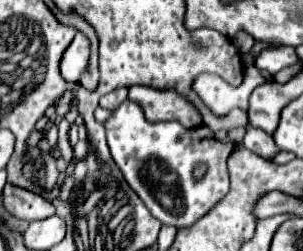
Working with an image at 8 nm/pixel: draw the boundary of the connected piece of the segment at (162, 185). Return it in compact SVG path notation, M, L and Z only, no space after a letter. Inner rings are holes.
M125 101L117 107L105 123L105 129L111 157L129 187L163 225L173 225L177 229L197 223L217 205L217 201L227 195L230 184L227 157L233 151L233 145L237 145L245 135L245 129L213 133L207 127L183 129L177 123L149 125L141 113L141 107L133 105L133 101ZM197 165L213 169L213 177L207 175L205 179L195 179L193 169Z

